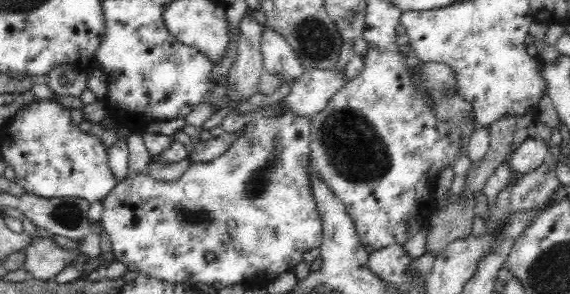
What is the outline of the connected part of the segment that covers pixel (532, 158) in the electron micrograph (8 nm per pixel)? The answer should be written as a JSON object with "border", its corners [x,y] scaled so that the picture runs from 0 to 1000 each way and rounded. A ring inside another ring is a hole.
{"border":[[[925,469],[896,531],[895,558],[900,578],[907,578],[912,599],[925,592],[946,571],[963,510],[967,486],[960,486],[951,473]]]}

